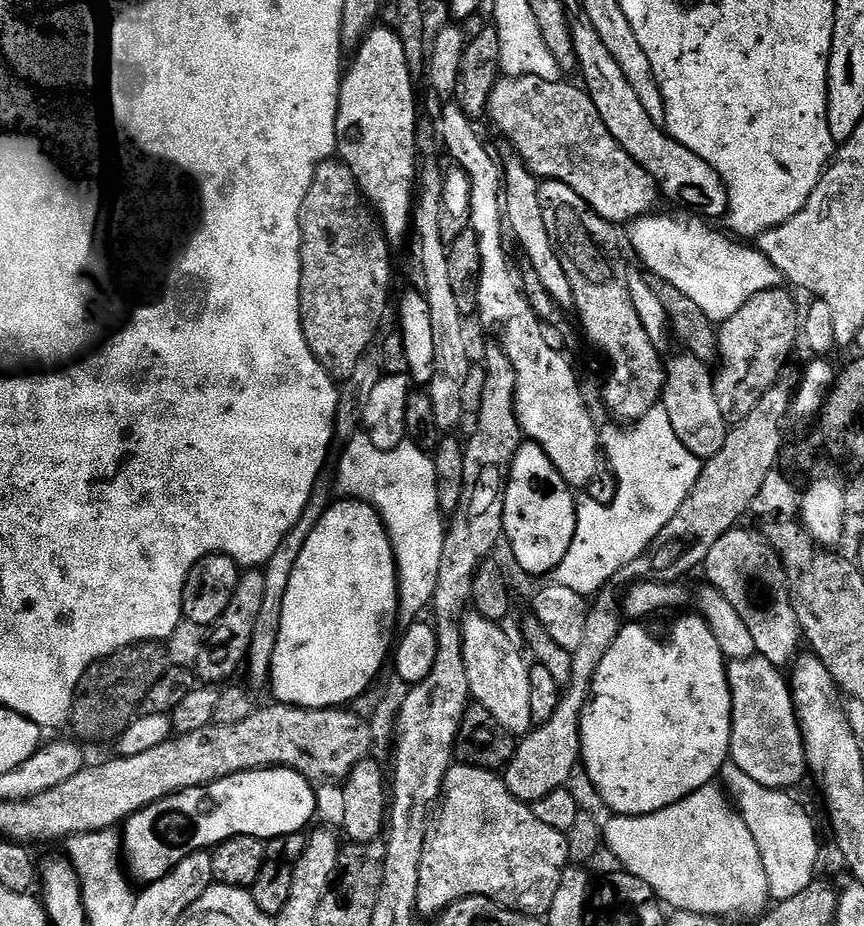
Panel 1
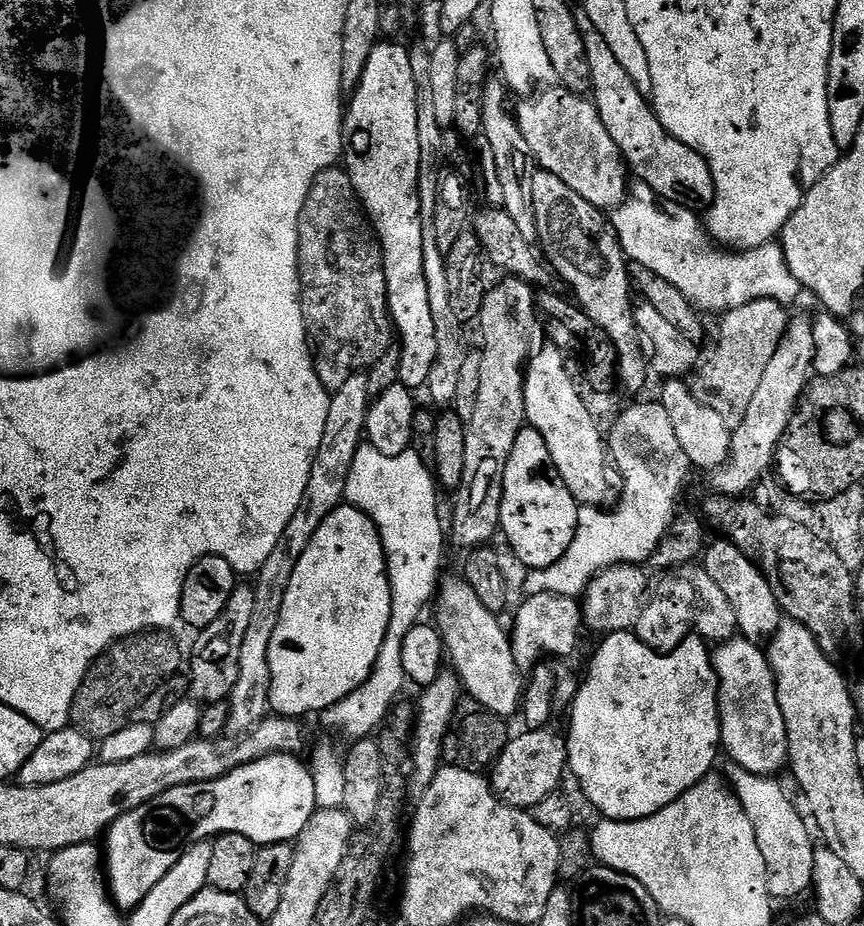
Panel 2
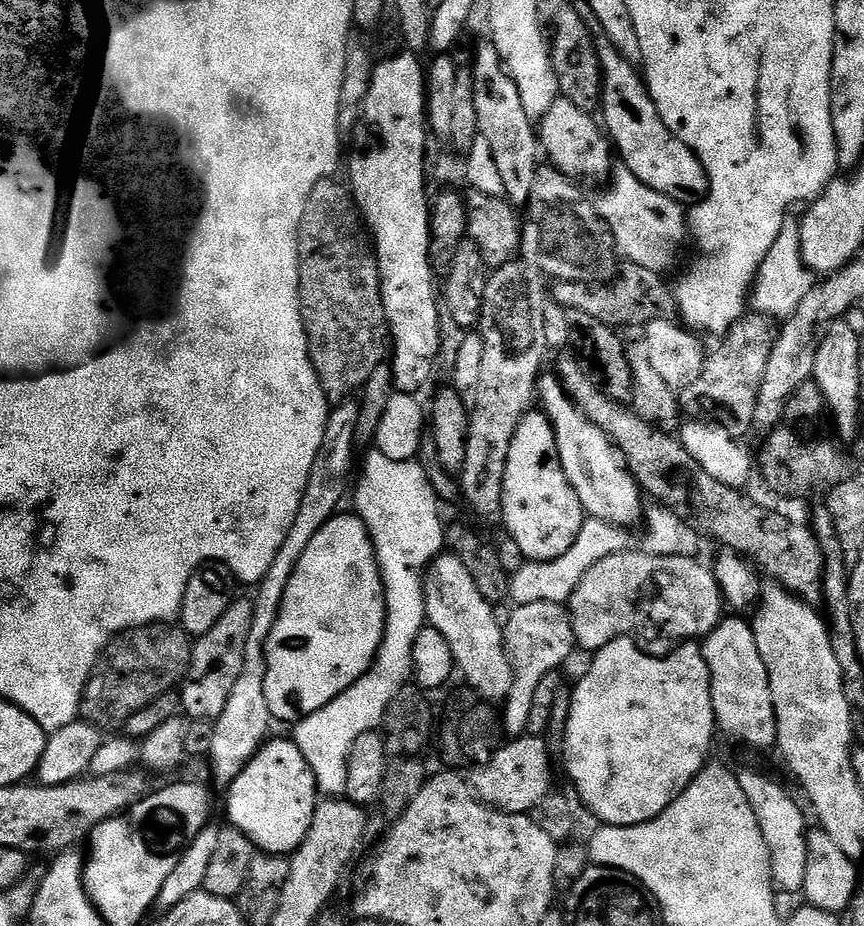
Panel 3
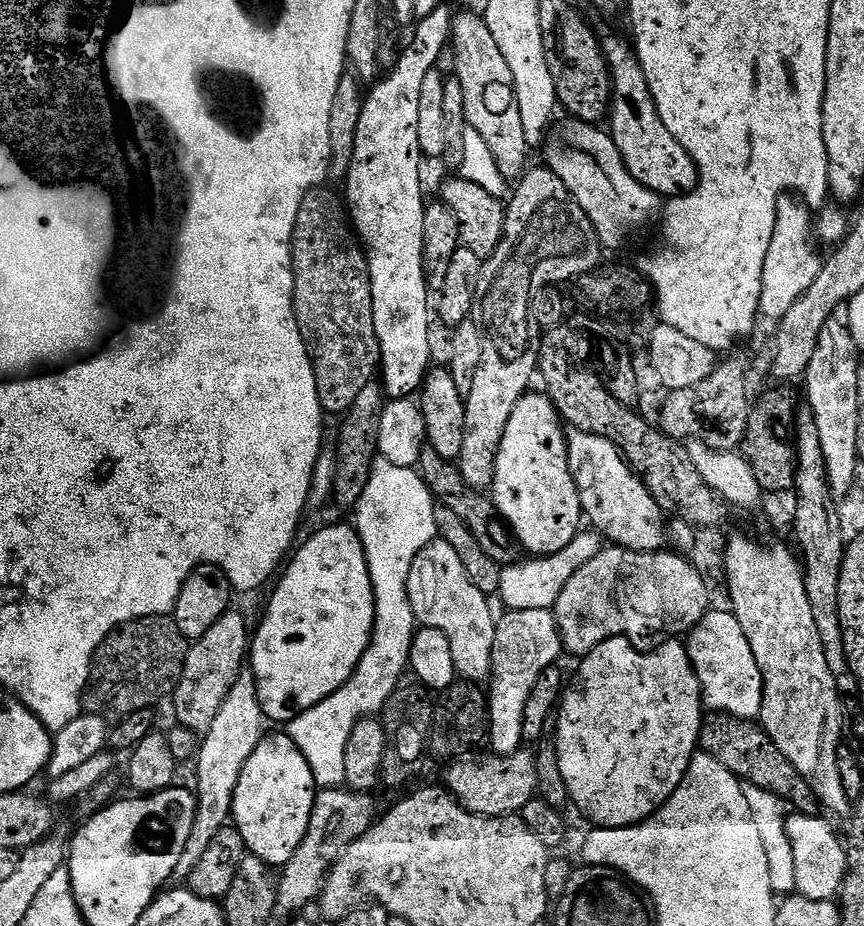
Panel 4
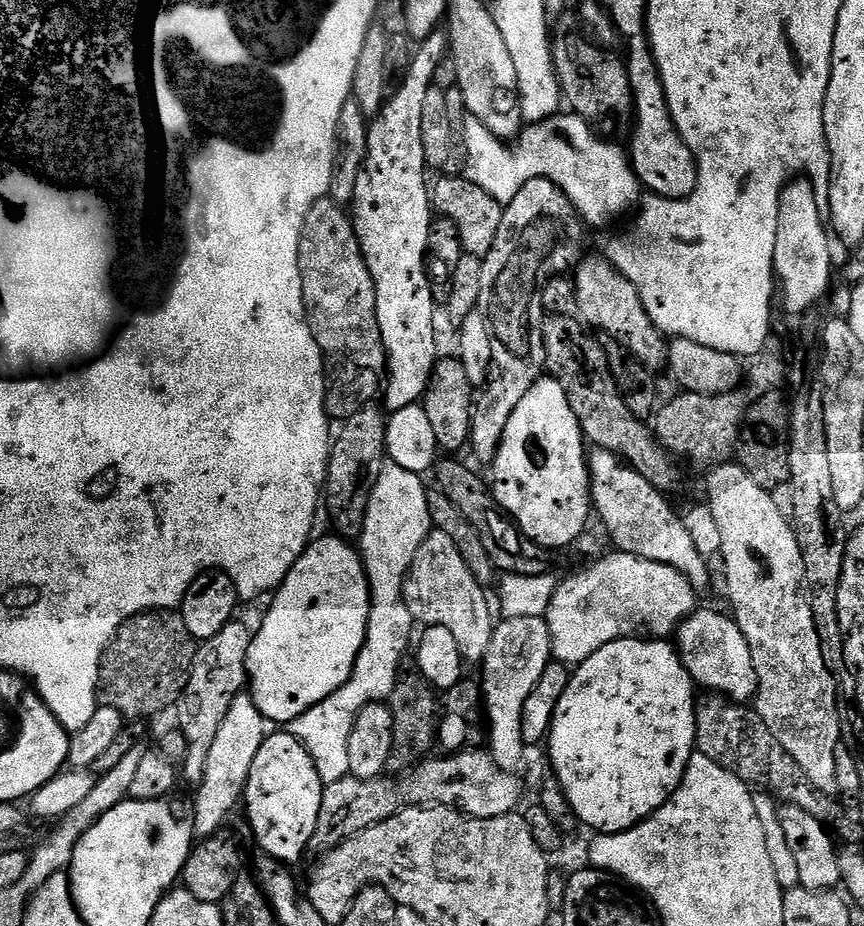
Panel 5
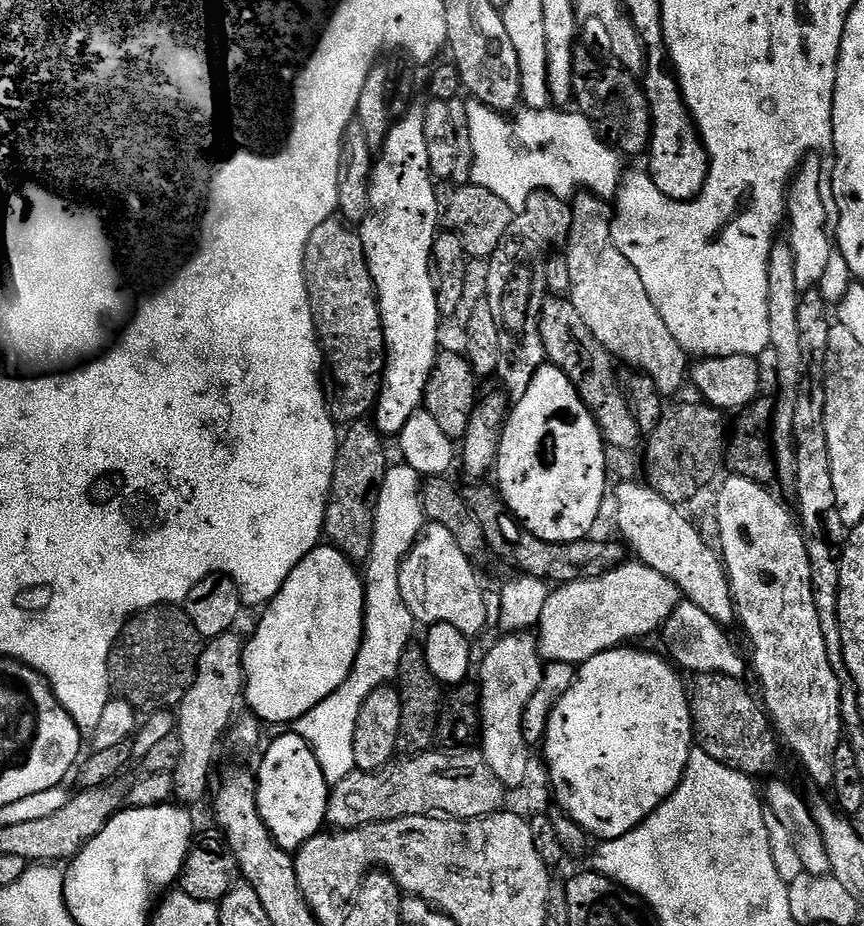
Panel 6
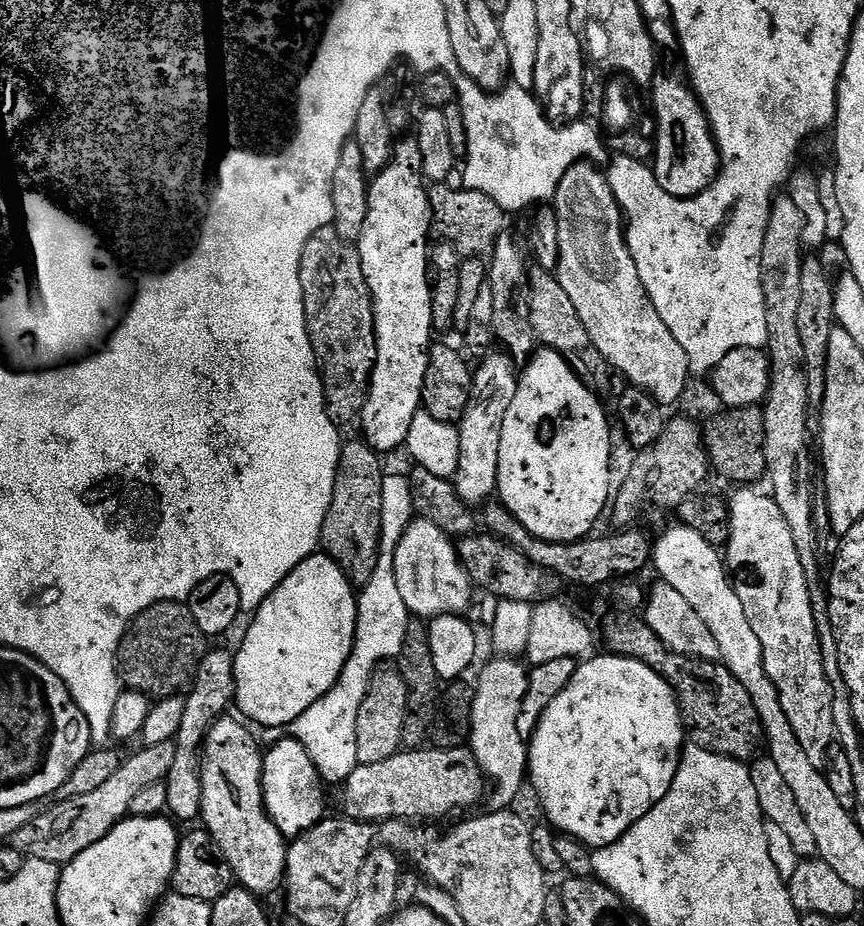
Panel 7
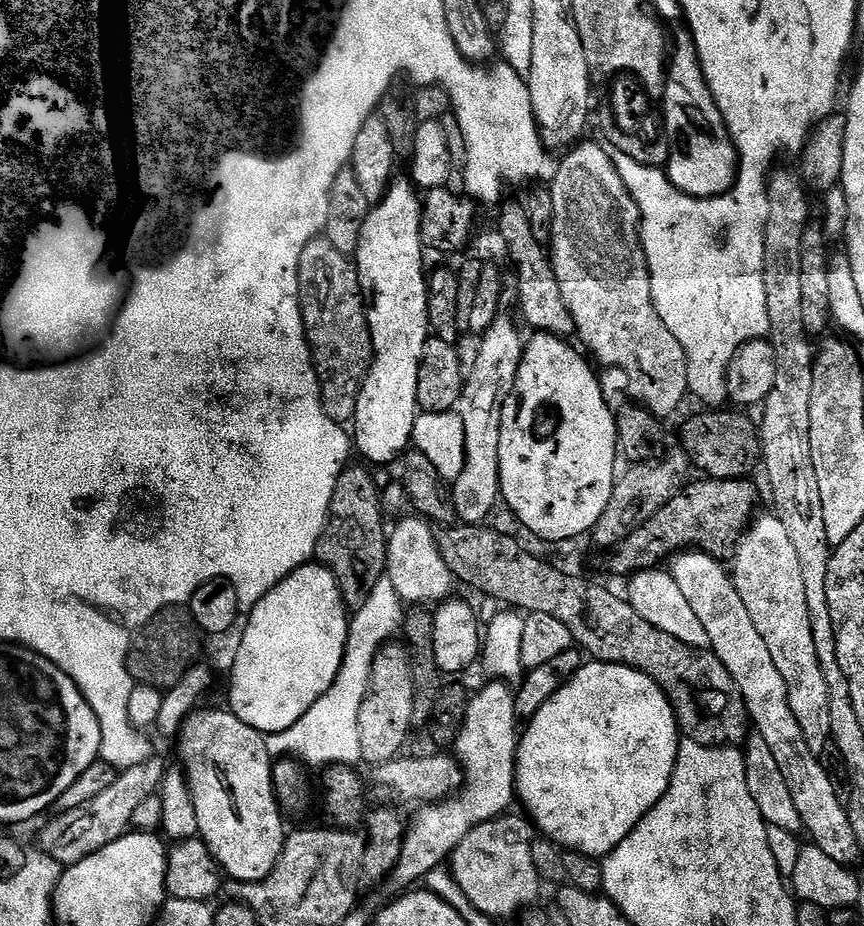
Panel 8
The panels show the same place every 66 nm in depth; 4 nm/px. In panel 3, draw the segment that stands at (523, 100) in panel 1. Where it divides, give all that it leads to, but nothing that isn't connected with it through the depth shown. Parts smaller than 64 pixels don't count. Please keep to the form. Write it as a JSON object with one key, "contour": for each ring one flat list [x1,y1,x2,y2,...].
{"contour":[[558,98,554,102,554,106,550,106,550,110,546,115,540,117,538,121,538,143,542,149,543,155,546,157,547,163,551,167,556,168,563,176,569,178,577,178,581,176,584,180,604,180,609,179,610,173,613,171,612,156,614,160,614,148,610,143,607,135,602,131,601,125,592,121,593,113,584,111,574,106,573,102]]}

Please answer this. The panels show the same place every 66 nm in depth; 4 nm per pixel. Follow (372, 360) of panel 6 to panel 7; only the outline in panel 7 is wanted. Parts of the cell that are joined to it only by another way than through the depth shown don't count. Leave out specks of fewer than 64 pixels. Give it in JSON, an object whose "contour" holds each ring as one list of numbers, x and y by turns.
{"contour":[[335,227,318,230,304,247,300,259,300,281,310,342,316,355,316,367,320,369,320,381,324,383,326,414,330,414,330,422,338,426,352,424,355,420,357,423,364,415,368,391,372,385,372,371,376,365,376,319,372,295,362,274,359,247,346,242,336,233]]}

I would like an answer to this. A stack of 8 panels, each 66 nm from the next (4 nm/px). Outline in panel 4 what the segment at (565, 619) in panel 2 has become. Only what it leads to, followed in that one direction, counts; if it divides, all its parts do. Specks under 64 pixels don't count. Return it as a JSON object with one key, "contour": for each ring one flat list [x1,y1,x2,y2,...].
{"contour":[[553,609,505,611,496,622,496,637,492,651,492,674,488,692,488,709,492,723,490,748,497,756,512,756,521,751,525,743,522,718,526,714,526,702,530,702,530,690,534,682,542,678,546,669,562,656,560,631]]}

